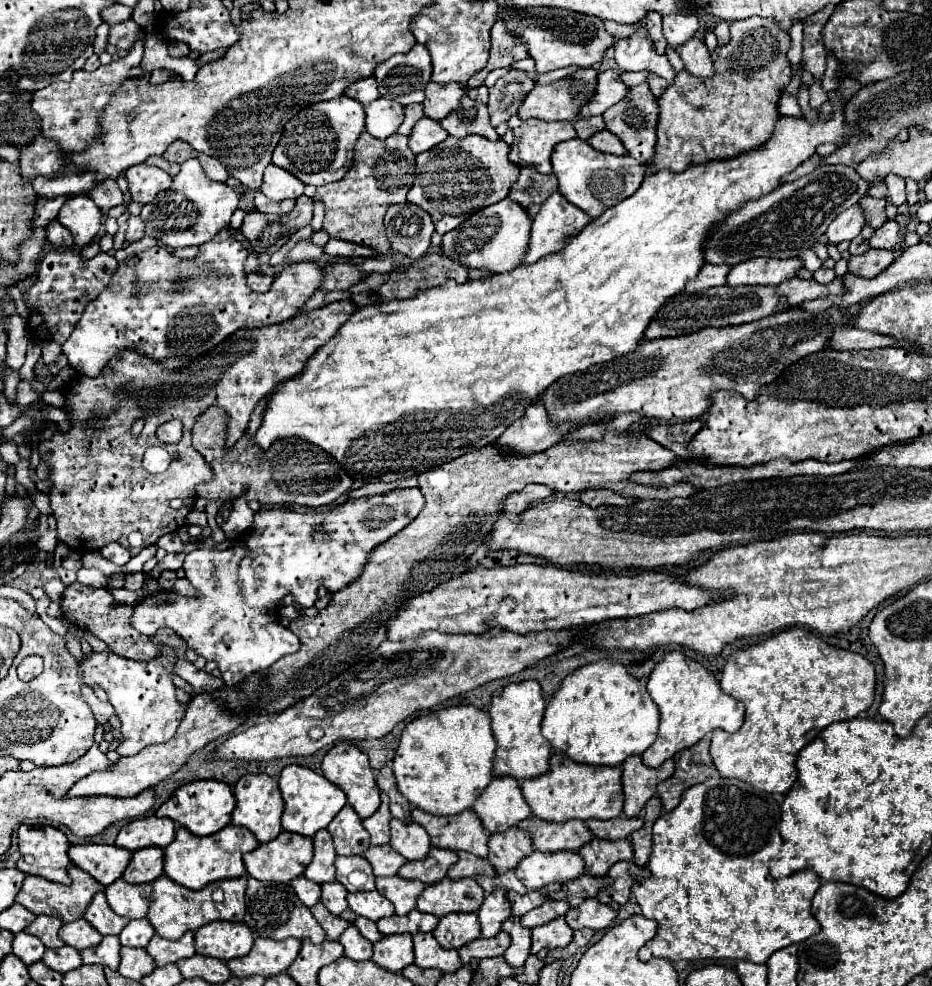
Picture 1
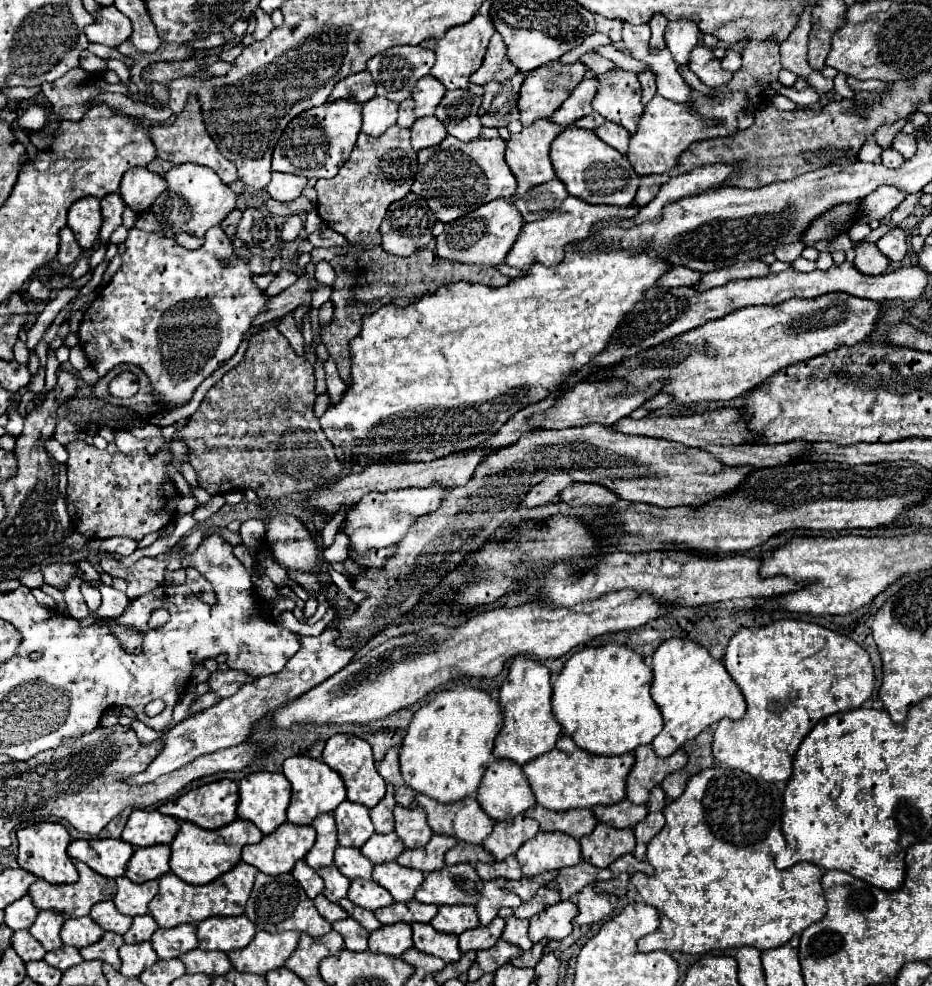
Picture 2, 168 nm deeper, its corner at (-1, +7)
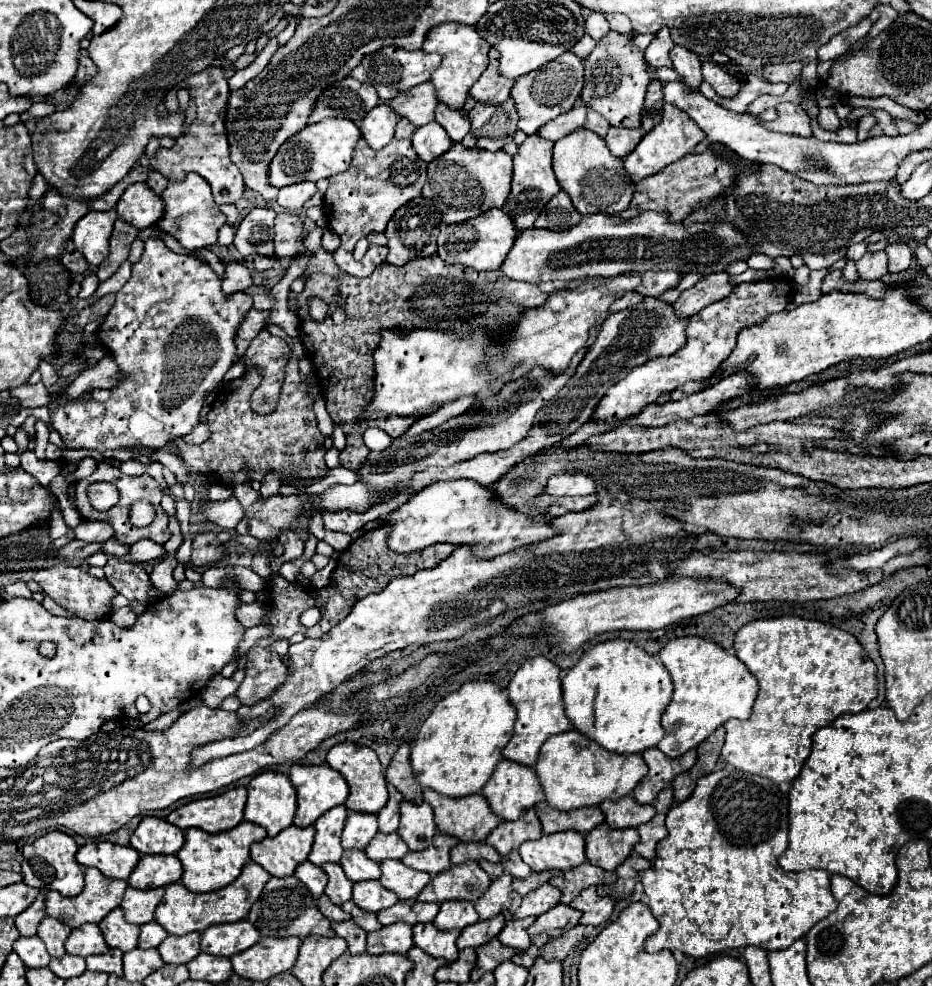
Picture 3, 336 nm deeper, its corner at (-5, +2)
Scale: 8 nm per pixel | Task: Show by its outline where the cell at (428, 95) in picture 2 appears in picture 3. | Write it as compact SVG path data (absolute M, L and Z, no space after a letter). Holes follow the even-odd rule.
M424 82L418 88L410 88L410 92L390 100L388 106L394 108L398 116L408 118L414 126L424 126L434 120L434 110L438 106L434 84Z

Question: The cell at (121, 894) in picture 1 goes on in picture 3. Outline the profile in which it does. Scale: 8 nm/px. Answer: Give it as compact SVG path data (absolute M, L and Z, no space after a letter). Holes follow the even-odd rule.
M128 886L124 892L124 900L120 904L124 918L132 924L146 924L154 920L154 910L158 902L164 896L164 888L148 888L148 890L138 890Z

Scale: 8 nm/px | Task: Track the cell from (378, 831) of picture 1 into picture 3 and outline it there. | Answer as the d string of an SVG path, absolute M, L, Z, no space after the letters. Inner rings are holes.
M388 784L388 792L390 792L390 800L388 800L388 804L378 814L380 832L384 832L384 834L390 834L390 832L396 832L398 830L400 802L402 802L402 794L392 784Z

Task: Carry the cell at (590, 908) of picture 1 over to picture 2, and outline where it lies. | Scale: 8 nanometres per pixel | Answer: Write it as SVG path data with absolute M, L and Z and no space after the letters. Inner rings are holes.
M584 887L578 895L572 895L570 901L574 901L580 911L576 917L576 925L592 925L596 921L602 921L614 911L610 903L610 895L606 893L598 895L594 893L592 887Z

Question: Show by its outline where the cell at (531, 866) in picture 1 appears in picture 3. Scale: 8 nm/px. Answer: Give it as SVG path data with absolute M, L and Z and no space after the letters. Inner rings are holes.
M558 832L554 836L542 836L520 846L522 860L532 872L544 870L568 870L586 862L584 836L578 832Z

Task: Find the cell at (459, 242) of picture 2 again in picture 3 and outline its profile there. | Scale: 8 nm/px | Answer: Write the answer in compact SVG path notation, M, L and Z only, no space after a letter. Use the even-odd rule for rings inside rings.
M488 210L478 218L450 224L438 236L438 256L446 264L464 264L474 270L498 270L506 260L510 248L518 238L518 228L514 220L504 210Z

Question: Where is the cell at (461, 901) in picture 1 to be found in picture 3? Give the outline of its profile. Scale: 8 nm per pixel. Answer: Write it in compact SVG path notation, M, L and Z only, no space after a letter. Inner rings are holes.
M478 862L456 864L450 870L436 874L424 892L418 896L420 902L446 902L446 900L468 900L476 902L490 886L490 878L478 866Z

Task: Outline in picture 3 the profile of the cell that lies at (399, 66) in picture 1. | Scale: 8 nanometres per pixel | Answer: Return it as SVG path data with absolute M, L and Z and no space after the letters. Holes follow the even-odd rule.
M382 48L378 52L374 52L374 56L368 56L366 60L362 60L362 64L358 68L354 68L354 72L350 72L350 76L360 82L372 84L378 90L380 100L390 102L398 94L402 94L422 82L428 82L432 72L438 68L438 64L440 64L438 54L426 54L424 50L406 52L402 48Z

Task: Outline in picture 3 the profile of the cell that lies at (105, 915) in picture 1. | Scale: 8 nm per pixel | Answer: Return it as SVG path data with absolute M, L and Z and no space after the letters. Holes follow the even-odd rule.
M120 908L112 910L98 926L100 926L104 940L110 948L120 948L122 952L128 952L138 946L140 928L136 924L126 922Z

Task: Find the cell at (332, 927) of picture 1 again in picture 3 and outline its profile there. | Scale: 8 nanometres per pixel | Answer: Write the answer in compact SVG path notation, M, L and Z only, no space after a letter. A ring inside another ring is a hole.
M322 894L322 896L320 896L320 900L318 900L318 908L320 908L320 912L322 912L330 922L352 920L352 916L350 916L348 912L344 912L340 906L332 904L332 900L330 900L326 894Z

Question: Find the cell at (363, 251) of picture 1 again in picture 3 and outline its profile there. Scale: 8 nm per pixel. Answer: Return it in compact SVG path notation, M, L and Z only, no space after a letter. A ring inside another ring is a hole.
M326 230L326 232L324 232L324 238L322 238L322 248L324 248L326 252L334 252L338 246L340 246L338 234L332 232L332 230Z

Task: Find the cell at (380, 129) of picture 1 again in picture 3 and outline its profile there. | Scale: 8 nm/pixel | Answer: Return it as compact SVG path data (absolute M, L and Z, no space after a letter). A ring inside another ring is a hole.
M378 104L360 122L362 138L366 138L366 142L374 150L384 148L394 138L396 122L398 116L394 114L394 110L388 108L388 104Z

